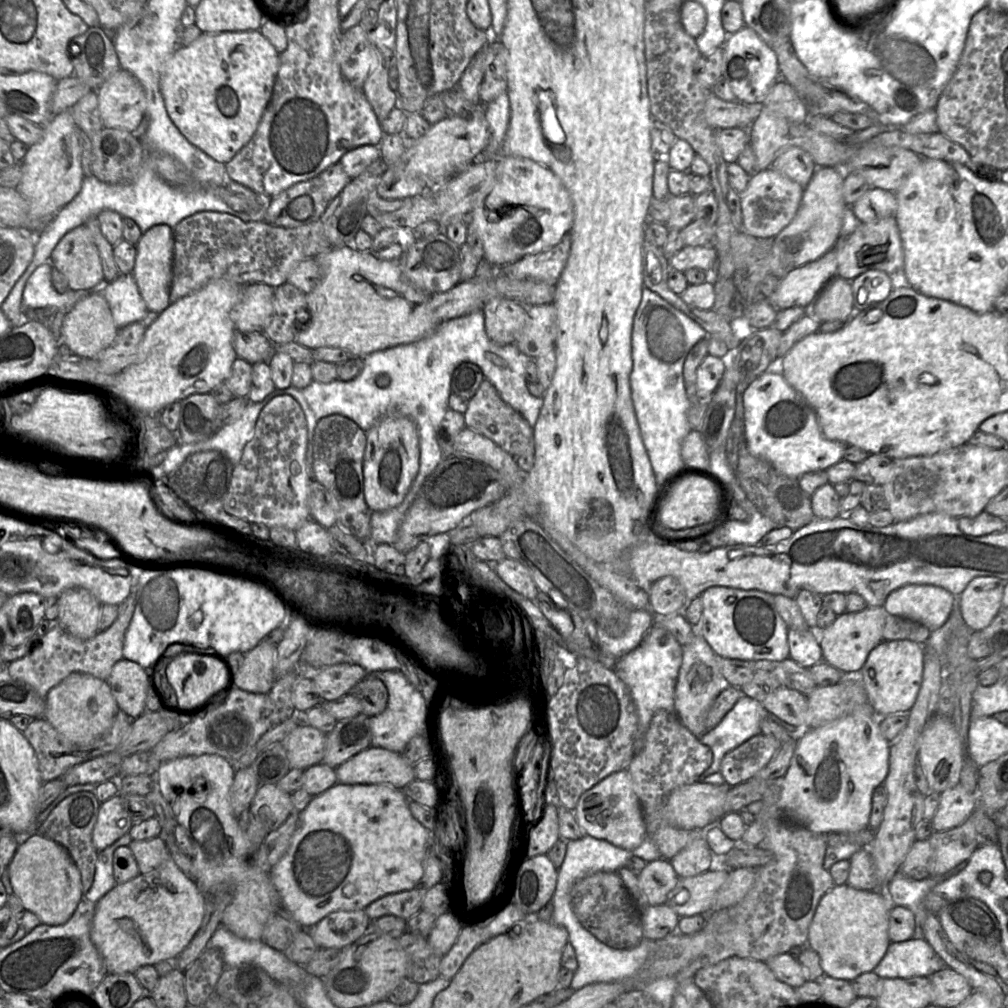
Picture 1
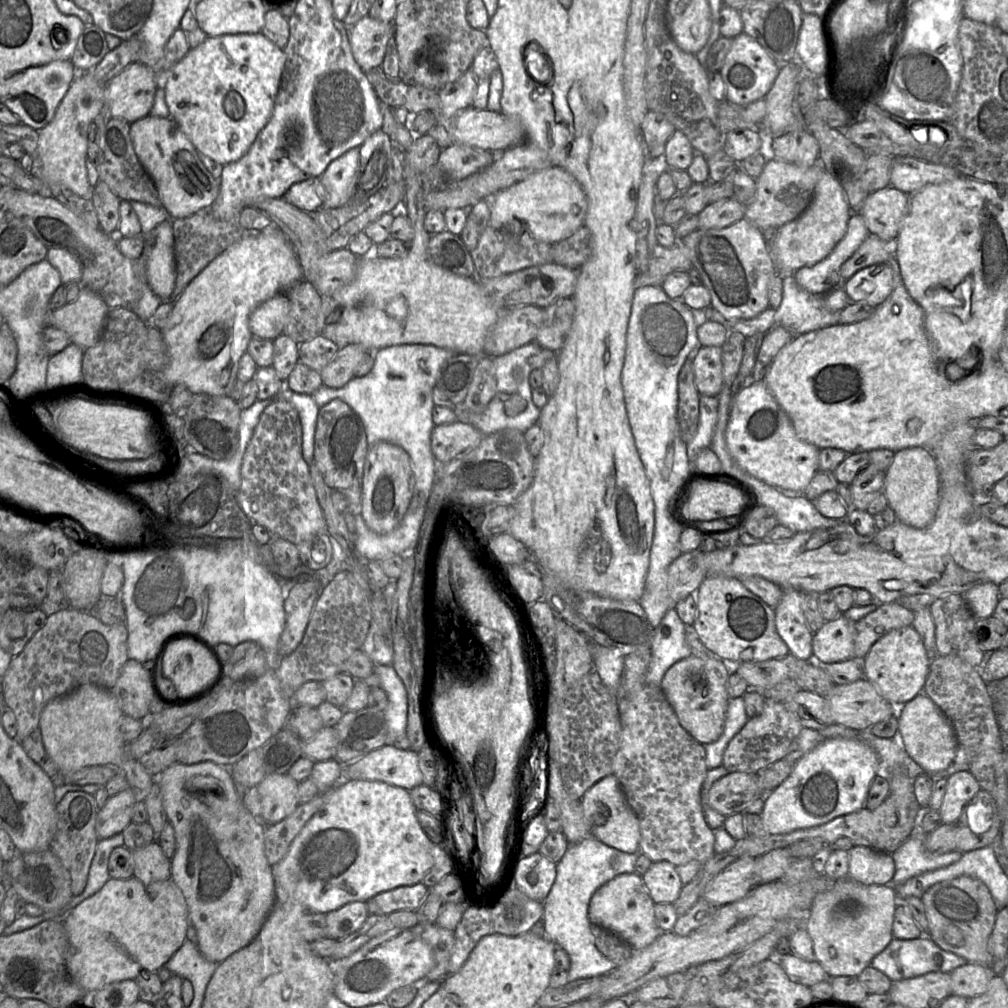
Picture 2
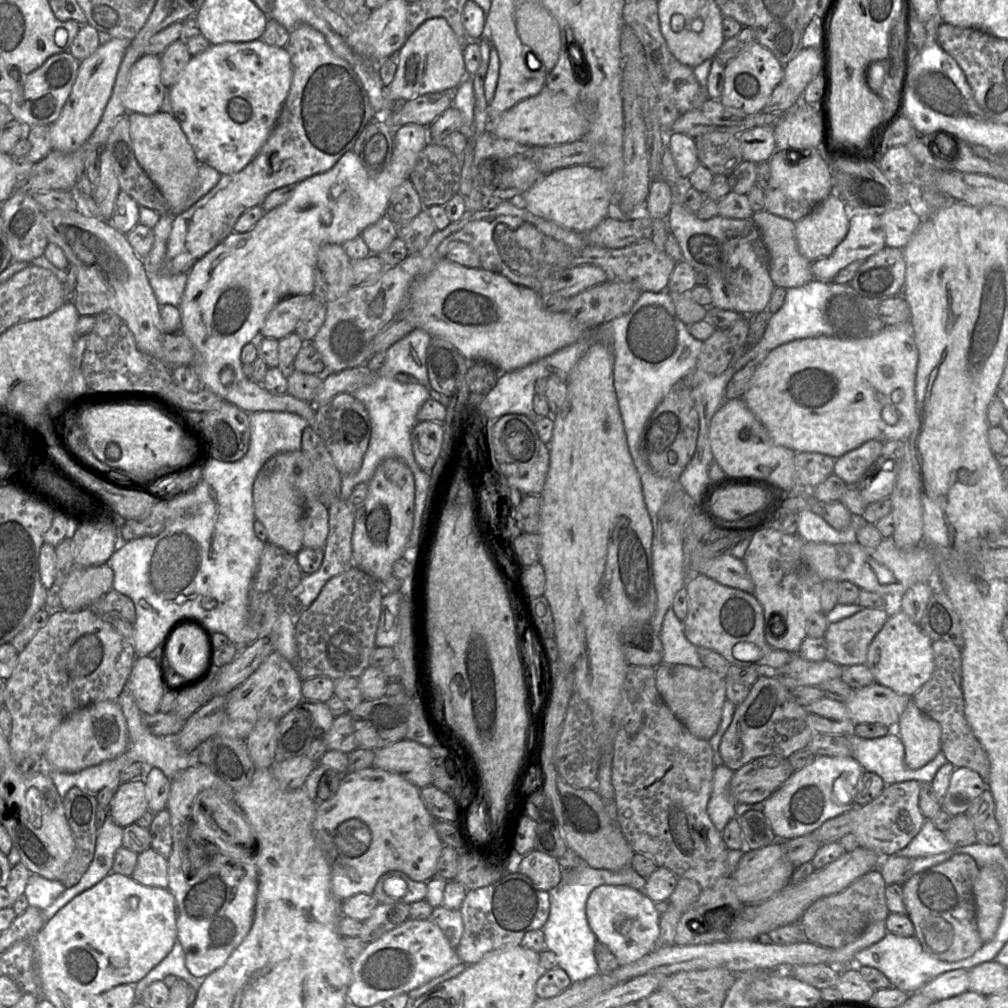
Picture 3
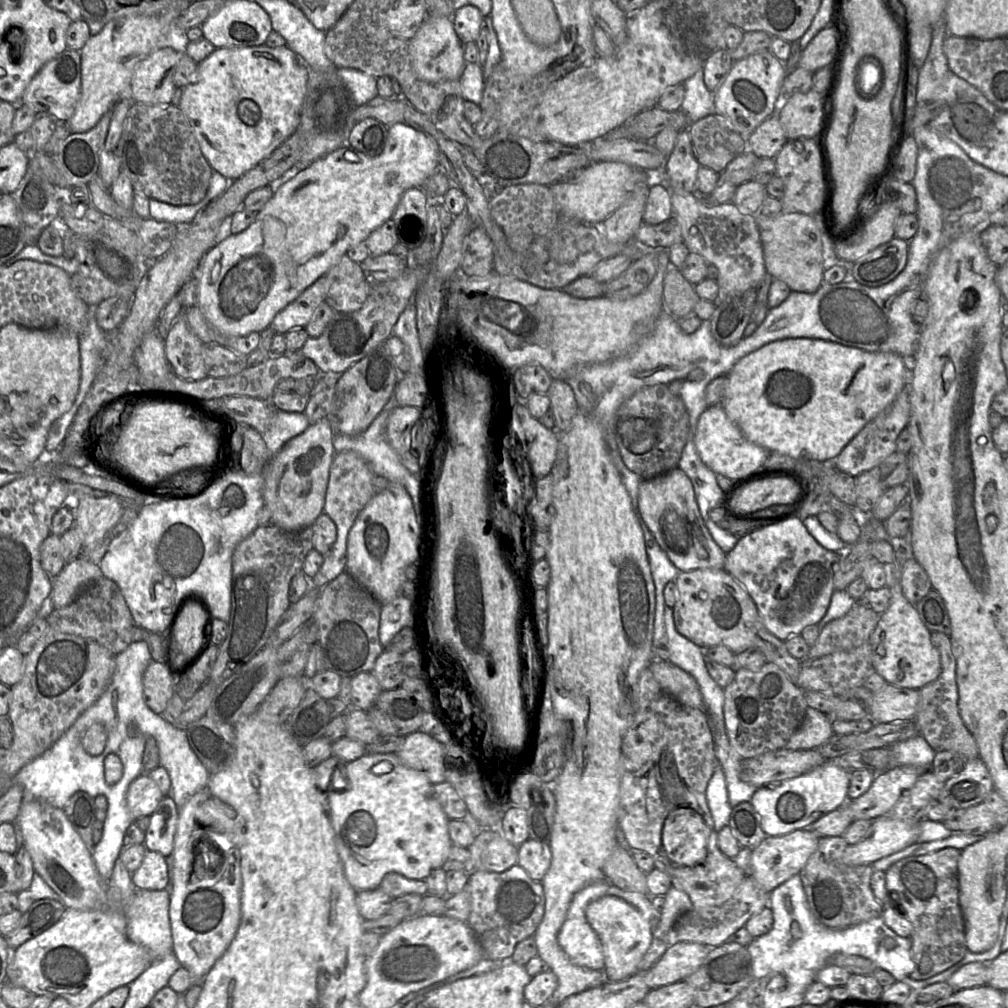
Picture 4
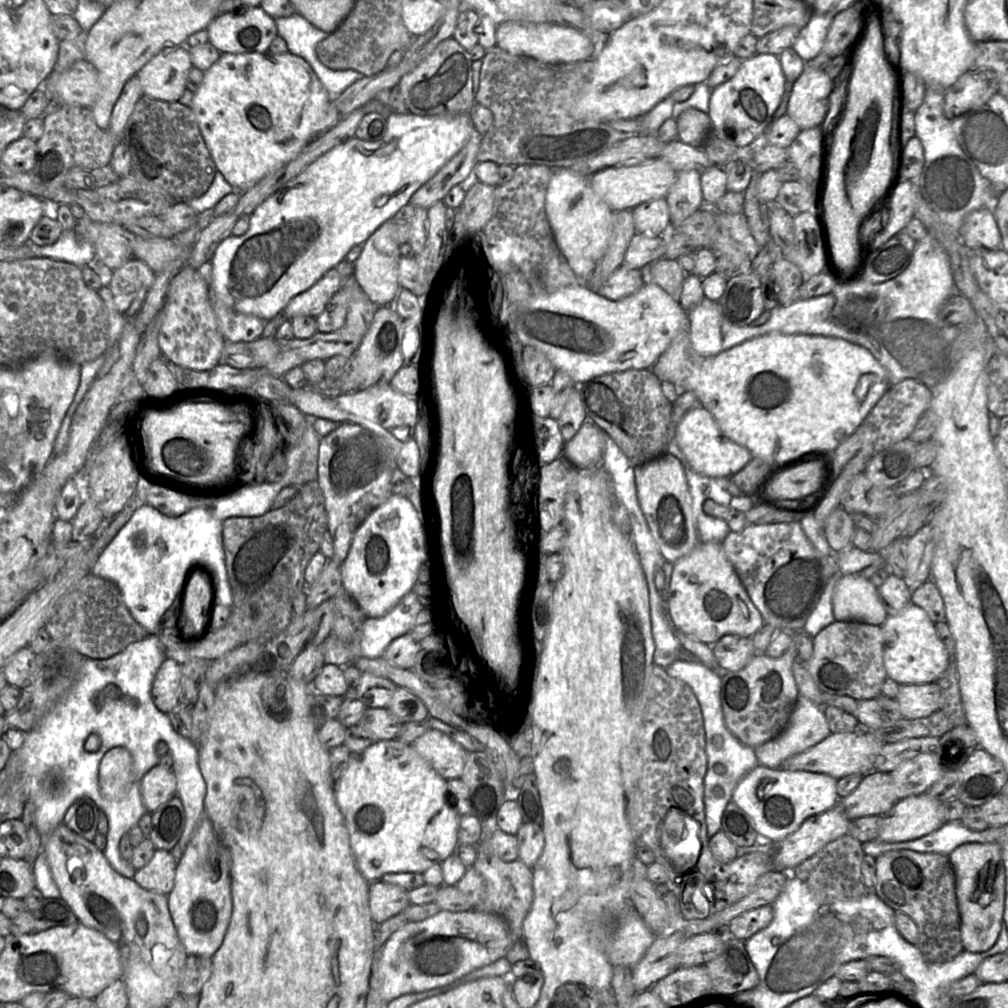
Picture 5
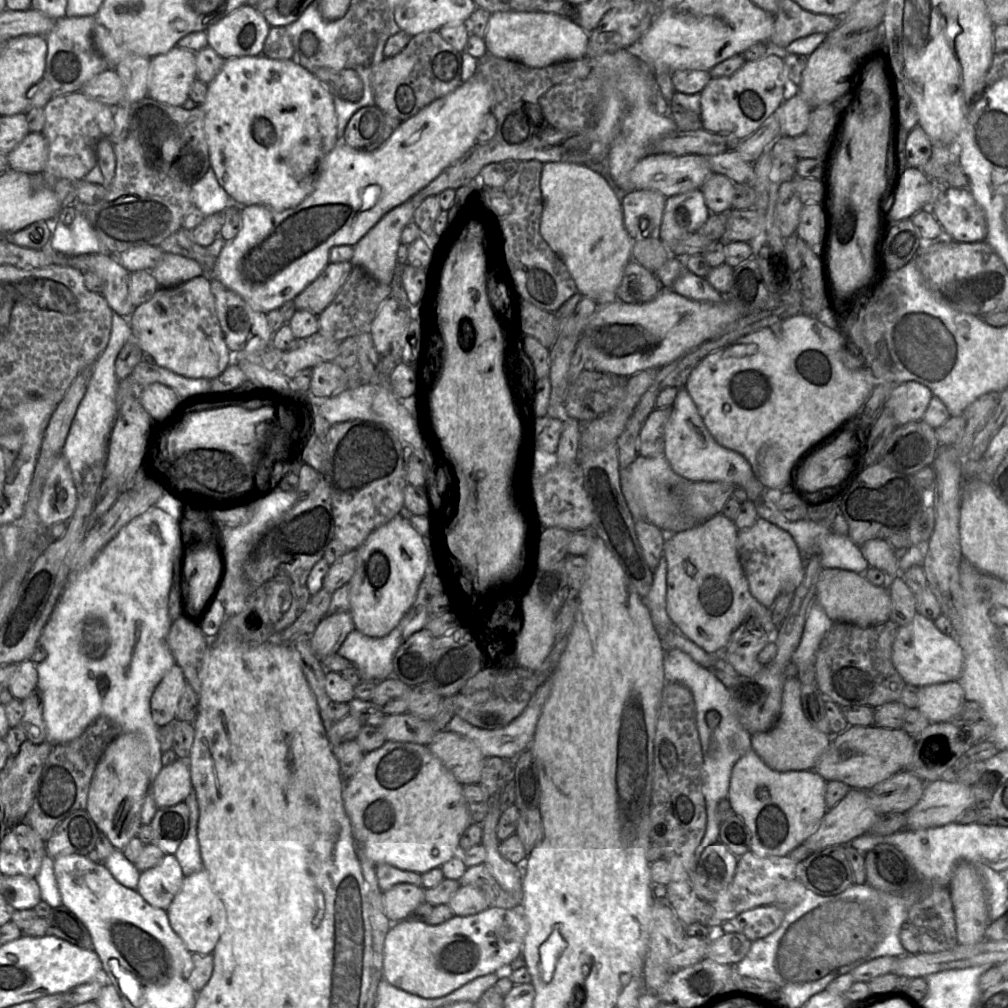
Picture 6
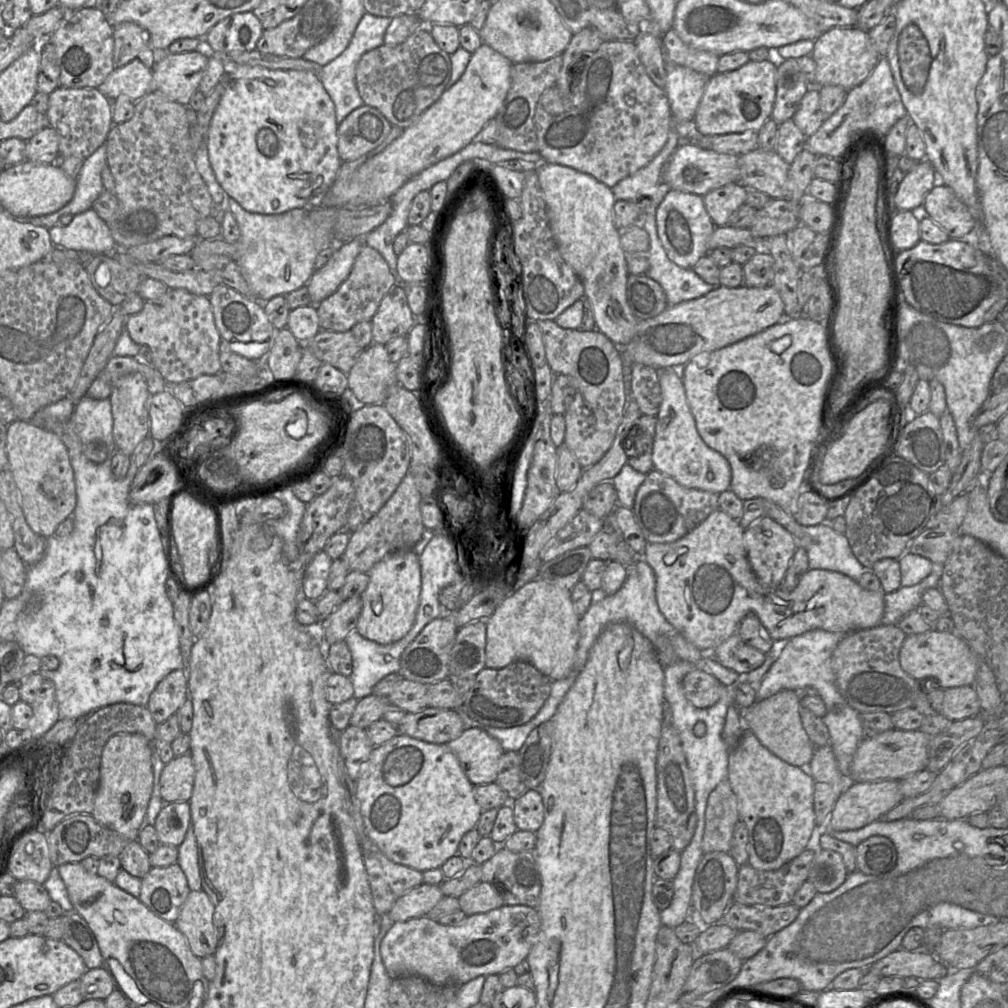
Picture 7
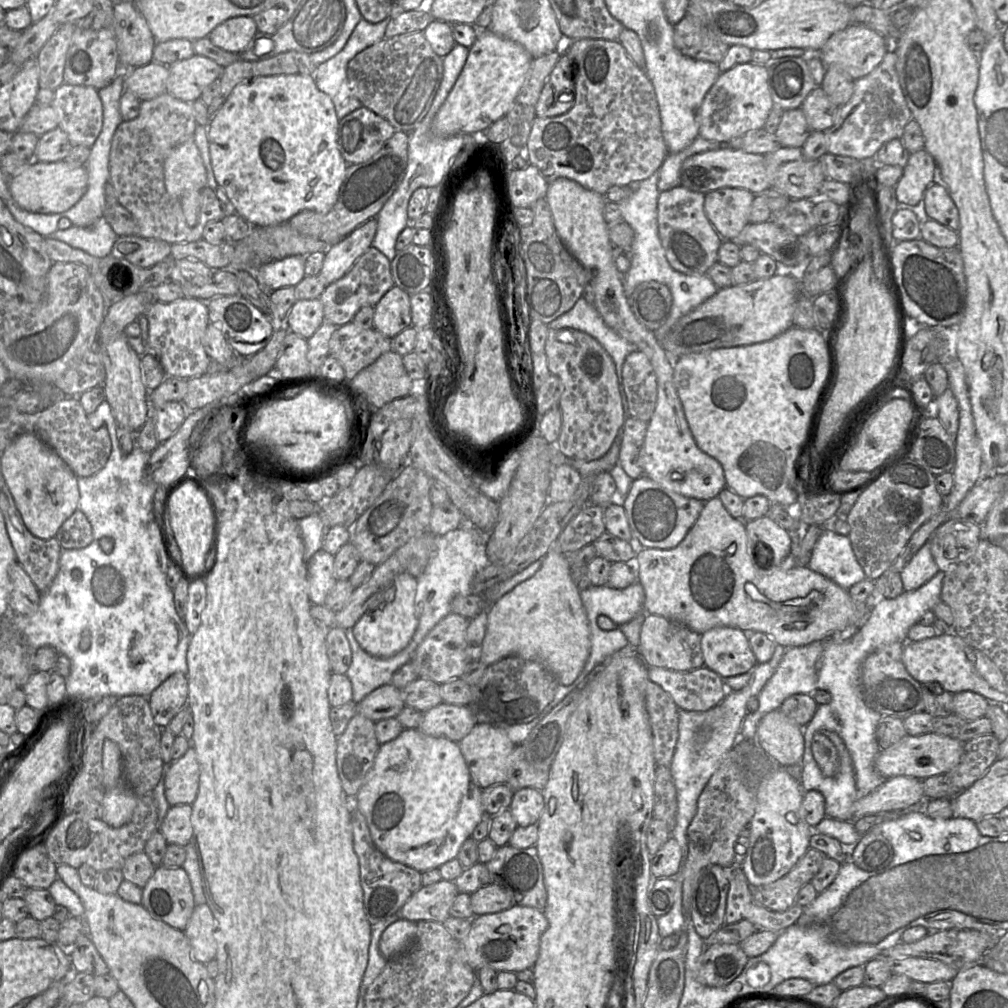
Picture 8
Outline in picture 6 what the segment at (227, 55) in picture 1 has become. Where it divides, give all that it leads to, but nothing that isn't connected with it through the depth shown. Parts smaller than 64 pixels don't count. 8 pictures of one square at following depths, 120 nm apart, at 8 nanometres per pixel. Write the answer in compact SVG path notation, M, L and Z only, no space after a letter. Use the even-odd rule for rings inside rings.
M263 54L226 59L220 72L207 84L207 94L203 104L198 105L203 105L205 111L204 131L208 144L210 168L213 169L220 186L240 206L263 205L275 211L283 211L299 205L314 190L319 162L340 141L337 134L337 116L332 94L295 59L277 60Z

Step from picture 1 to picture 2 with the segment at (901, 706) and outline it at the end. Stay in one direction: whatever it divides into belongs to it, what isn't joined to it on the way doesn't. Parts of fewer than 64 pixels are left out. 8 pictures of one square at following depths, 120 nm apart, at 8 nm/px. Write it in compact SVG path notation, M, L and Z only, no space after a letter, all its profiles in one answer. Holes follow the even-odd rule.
M913 626L892 630L878 639L861 661L864 677L897 708L919 695L930 671L931 658Z

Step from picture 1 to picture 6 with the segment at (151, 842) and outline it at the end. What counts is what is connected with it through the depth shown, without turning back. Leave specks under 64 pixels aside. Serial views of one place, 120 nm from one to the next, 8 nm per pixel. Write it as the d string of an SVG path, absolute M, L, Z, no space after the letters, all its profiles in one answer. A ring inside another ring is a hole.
M165 854L157 866L141 872L137 891L151 906L166 911L180 891L184 877L174 854Z

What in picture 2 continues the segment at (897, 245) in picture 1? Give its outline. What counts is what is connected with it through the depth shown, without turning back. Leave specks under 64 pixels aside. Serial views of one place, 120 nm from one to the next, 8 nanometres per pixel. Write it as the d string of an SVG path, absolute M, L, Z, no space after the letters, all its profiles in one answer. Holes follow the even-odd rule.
M869 234L854 254L842 265L842 281L850 279L856 272L868 266L888 262L894 258L894 243Z

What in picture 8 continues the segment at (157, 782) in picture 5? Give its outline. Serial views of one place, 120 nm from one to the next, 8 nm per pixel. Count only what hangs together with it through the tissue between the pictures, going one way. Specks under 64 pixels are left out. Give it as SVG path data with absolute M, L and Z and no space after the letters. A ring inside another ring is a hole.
M191 746L179 760L170 763L164 783L165 797L169 805L192 805L198 794L199 779L197 754Z

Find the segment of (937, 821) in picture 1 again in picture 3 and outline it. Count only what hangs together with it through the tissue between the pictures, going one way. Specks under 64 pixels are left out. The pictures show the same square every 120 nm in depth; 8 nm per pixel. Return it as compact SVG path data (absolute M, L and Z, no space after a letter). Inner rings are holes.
M966 767L955 768L942 801L942 809L953 817L965 814L986 789L987 783L977 772Z

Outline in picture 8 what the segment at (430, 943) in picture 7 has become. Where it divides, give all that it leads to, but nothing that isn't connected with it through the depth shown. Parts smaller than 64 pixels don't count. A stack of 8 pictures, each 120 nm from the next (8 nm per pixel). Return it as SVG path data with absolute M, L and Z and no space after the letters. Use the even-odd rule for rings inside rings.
M513 905L501 912L474 916L468 936L459 942L473 969L489 967L497 972L519 972L534 966L539 955L541 936L547 928L548 920L543 910ZM399 919L382 934L379 942L381 953L386 959L393 958L409 949L417 934L417 923Z

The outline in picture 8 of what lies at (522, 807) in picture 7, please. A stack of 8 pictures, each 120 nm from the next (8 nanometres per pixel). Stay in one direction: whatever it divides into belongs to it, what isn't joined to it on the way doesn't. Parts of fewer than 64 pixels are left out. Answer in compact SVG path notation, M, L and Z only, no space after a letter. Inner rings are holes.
M522 788L514 791L509 810L520 827L536 824L544 808L542 791Z

